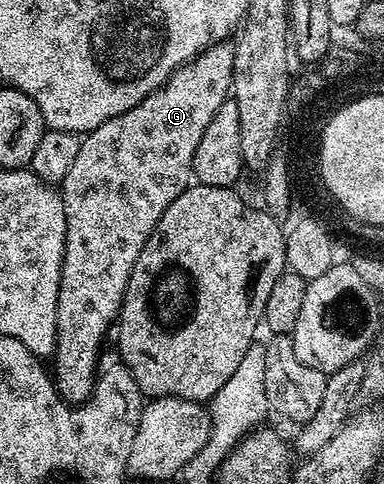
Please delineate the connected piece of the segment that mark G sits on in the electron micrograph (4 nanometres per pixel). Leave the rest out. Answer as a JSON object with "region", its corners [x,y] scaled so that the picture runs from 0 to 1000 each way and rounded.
{"region":[[[596,87],[552,91],[547,99],[531,99],[505,124],[490,124],[474,140],[461,140],[445,153],[445,161],[435,161],[435,169],[424,180],[404,184],[393,194],[383,194],[383,202],[372,202],[372,211],[362,211],[362,219],[341,219],[341,227],[331,227],[320,236],[310,236],[299,244],[268,252],[268,260],[258,260],[242,273],[229,275],[211,291],[206,318],[195,318],[195,335],[185,335],[185,351],[174,351],[174,360],[159,372],[154,395],[164,409],[164,442],[169,444],[169,459],[174,463],[174,483],[169,486],[164,550],[159,552],[159,572],[154,574],[148,723],[133,738],[133,750],[138,750],[138,760],[133,752],[133,775],[138,779],[138,791],[148,798],[148,816],[182,839],[219,835],[240,818],[242,795],[250,793],[258,775],[253,750],[263,744],[263,709],[271,707],[273,692],[281,686],[286,692],[289,680],[307,659],[315,624],[326,616],[326,601],[331,599],[331,583],[336,581],[341,558],[352,550],[352,541],[362,533],[362,525],[372,517],[383,492],[404,475],[404,467],[414,459],[424,434],[435,434],[435,426],[445,426],[445,417],[456,417],[456,409],[466,409],[471,395],[492,386],[508,308],[518,302],[521,289],[529,287],[529,269],[539,269],[539,260],[549,254],[549,244],[560,244],[560,227],[570,227],[570,219],[581,219],[581,211],[599,205],[607,178],[607,138],[612,136],[607,101],[609,93]]]}

